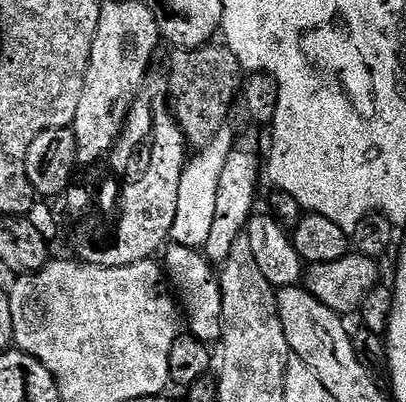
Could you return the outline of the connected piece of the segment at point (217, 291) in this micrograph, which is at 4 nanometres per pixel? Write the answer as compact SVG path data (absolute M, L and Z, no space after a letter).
M172 242L166 248L166 251L167 256L161 259L162 266L165 268L165 279L170 290L177 296L177 302L182 314L185 316L186 330L195 335L202 343L208 345L218 344L223 337L223 291L219 287L219 276L216 268L202 250L194 247L186 247Z

